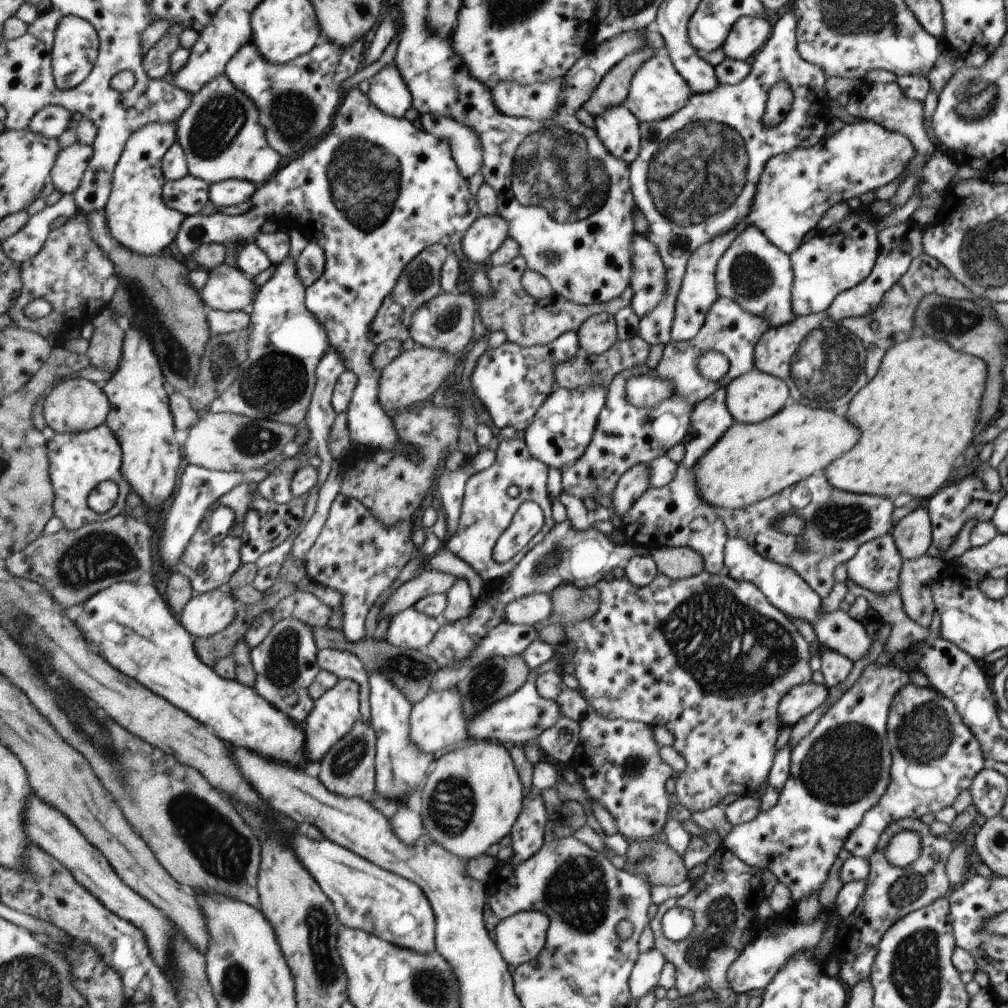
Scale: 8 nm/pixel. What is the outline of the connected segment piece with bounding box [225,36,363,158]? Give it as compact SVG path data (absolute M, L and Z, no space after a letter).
M322 36L311 53L287 65L273 65L249 42L228 63L225 76L253 100L260 111L260 124L265 128L268 144L287 158L311 150L331 133L345 101L343 84L361 69L361 50L361 42L349 49L339 49Z

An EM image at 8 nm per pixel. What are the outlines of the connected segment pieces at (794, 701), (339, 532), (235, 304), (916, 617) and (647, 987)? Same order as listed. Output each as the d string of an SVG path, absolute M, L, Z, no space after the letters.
M805 683L792 689L783 702L780 702L779 714L786 731L798 721L806 717L828 698L827 689L823 685Z
M340 493L332 505L322 534L303 558L308 578L343 594L344 624L341 631L351 643L363 638L364 619L369 608L383 592L389 589L397 579L401 568L412 558L415 549L410 540L410 527L411 524L406 521L400 521L389 528L382 526L382 523L371 517L370 512L359 503L358 499Z
M223 264L208 272L208 282L200 292L200 296L208 310L240 311L247 304L254 303L259 289L253 286L251 278L245 276L238 267Z
M923 555L920 558L905 560L902 567L902 575L899 578L897 593L902 601L905 615L918 626L927 629L930 625L932 614L936 610L932 602L930 583L940 578L945 571L945 564L939 557Z
M655 948L649 953L640 954L630 978L631 1000L638 1003L643 996L650 994L658 987L659 976L665 962Z

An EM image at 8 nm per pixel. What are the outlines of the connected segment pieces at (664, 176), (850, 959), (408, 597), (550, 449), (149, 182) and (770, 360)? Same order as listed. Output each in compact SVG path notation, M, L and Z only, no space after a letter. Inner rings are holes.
M788 7L774 16L773 33L766 45L749 61L750 74L738 84L719 84L705 95L691 95L689 101L670 117L659 121L639 121L640 148L638 156L628 165L628 182L635 207L647 221L646 238L657 247L662 266L666 270L666 291L663 299L649 313L641 316L637 336L647 345L670 341L670 327L674 303L680 288L687 260L691 252L710 242L714 237L734 229L748 213L758 185L758 177L765 162L780 153L797 148L810 148L825 138L830 117L829 98L825 94L824 71L807 63L797 52L798 18ZM783 80L794 91L792 108L786 118L774 128L762 122L768 91Z
M903 818L887 826L887 830L883 832L878 842L877 851L867 859L867 886L862 898L859 898L858 907L849 917L840 920L836 933L835 954L832 957L840 965L837 978L848 990L858 985L861 980L868 980L878 943L896 921L904 918L907 912L923 909L927 904L931 905L933 900L938 900L947 894L949 884L947 884L945 866L951 850L951 842L947 842L942 836L940 838L931 836L927 832L927 825L919 819ZM902 831L912 831L918 835L920 856L908 866L898 868L888 864L885 848L890 839Z
M426 566L419 569L416 576L408 579L387 601L380 611L381 617L397 615L413 607L424 597L434 593L447 593L456 582L455 576L432 570Z
M585 385L582 389L575 387L573 390L555 387L530 421L530 426L520 435L531 456L547 467L559 470L582 457L590 445L605 398L606 390L601 385Z
M154 121L136 131L114 171L113 190L107 204L109 229L113 237L131 251L141 255L160 255L178 237L187 216L171 209L164 198L168 182L164 162L170 149L178 142L176 124Z
M825 311L803 317L793 317L788 323L771 327L754 346L754 368L787 382L792 401L803 402L805 406L811 406L811 408L819 406L819 408L835 410L835 412L837 412L835 406L839 406L839 412L841 408L845 410L845 402L868 382L864 372L865 360L865 358L857 358L855 354L853 334L830 319Z

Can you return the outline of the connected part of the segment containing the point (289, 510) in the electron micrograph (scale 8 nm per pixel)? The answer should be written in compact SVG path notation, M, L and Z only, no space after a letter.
M259 490L257 495L252 496L250 510L244 519L244 536L242 537L242 562L257 563L257 560L284 544L298 527L302 526L305 519L305 506L307 500L294 497L289 503L277 503L261 496Z

